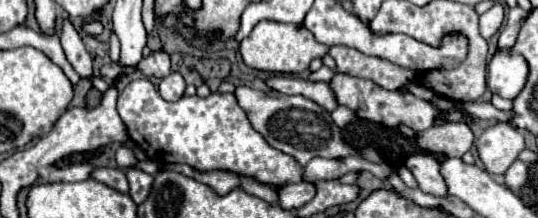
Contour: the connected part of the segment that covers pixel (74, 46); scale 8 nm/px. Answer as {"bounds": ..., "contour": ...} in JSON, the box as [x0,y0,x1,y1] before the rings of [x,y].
{"bounds":[61,21,109,93],"contour":[[[69,21],[63,23],[61,45],[63,45],[63,51],[65,51],[65,55],[67,55],[67,61],[73,65],[73,69],[75,69],[81,77],[89,79],[89,81],[93,83],[93,87],[103,93],[103,91],[109,87],[109,83],[103,81],[101,77],[95,77],[95,75],[93,75],[91,55],[87,53],[85,45],[83,45],[83,41],[81,41],[81,37],[79,37],[79,33],[75,31],[75,27],[73,27]]]}

